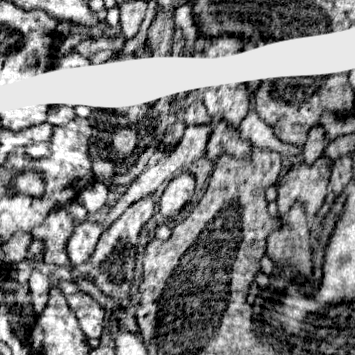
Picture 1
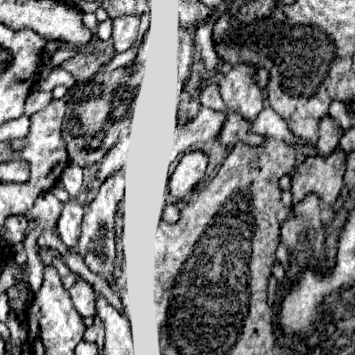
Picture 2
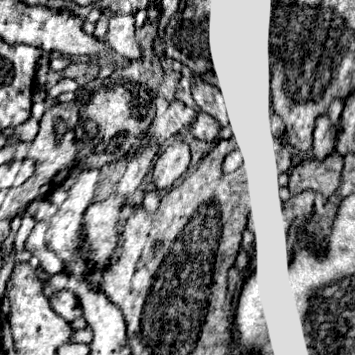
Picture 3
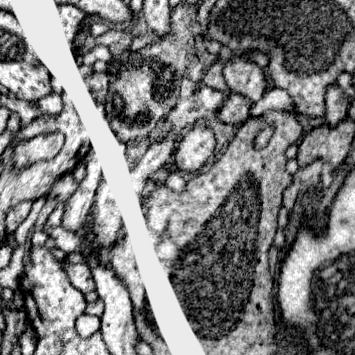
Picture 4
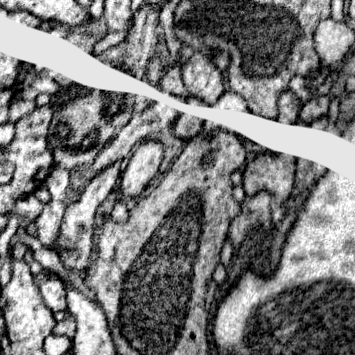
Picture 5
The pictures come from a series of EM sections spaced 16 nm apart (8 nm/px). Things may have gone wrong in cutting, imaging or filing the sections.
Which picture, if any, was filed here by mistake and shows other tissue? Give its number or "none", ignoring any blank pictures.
none

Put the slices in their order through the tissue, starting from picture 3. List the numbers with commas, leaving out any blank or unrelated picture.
3, 4, 5, 2, 1

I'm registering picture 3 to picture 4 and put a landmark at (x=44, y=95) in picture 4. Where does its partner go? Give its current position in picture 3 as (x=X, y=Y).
(x=22, y=123)

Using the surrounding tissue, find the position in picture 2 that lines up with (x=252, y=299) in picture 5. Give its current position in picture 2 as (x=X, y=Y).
(x=314, y=289)

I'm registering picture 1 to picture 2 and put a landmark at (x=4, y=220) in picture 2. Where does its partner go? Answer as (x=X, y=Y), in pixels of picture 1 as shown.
(x=10, y=238)

